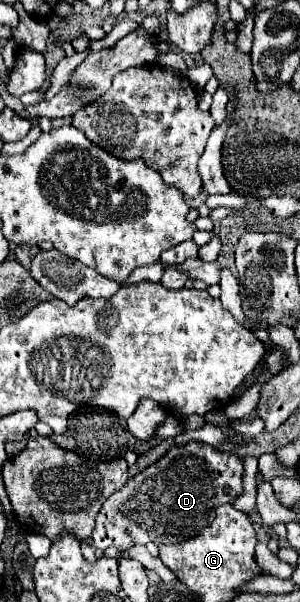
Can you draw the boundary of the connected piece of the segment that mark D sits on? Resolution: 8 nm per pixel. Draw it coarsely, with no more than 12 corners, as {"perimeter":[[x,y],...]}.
{"perimeter":[[189,441],[103,503],[93,547],[183,543],[243,493]]}

